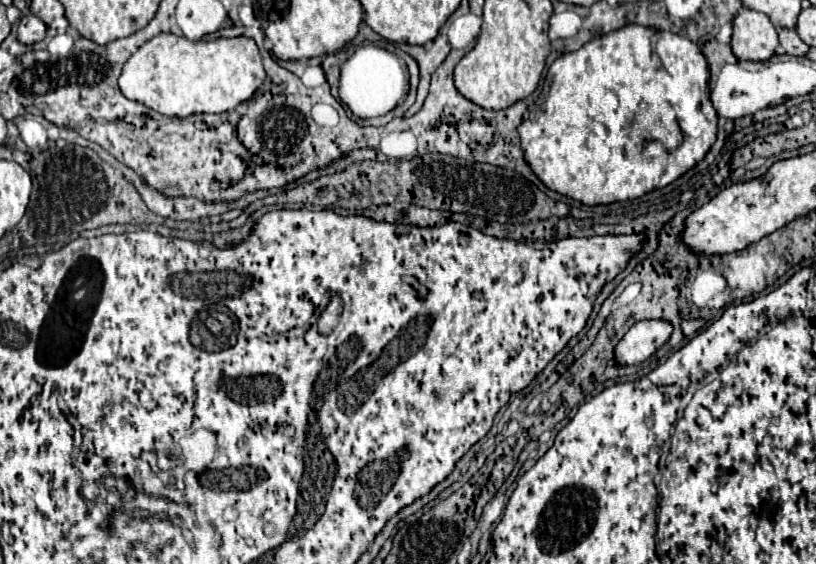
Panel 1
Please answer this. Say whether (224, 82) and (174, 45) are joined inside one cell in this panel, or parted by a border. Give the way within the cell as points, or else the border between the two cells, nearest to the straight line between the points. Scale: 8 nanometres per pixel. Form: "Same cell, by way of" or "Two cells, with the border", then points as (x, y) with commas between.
Same cell, by way of (196, 71)

